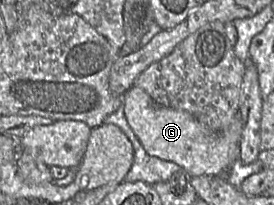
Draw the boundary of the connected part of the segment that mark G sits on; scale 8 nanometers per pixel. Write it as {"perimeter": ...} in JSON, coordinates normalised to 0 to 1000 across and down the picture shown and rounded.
{"perimeter":[[[482,424],[442,483],[460,585],[536,751],[642,795],[697,868],[737,854],[818,854],[876,771],[883,595],[869,561],[828,629],[803,649],[774,649],[693,551],[569,512],[507,424]]]}

